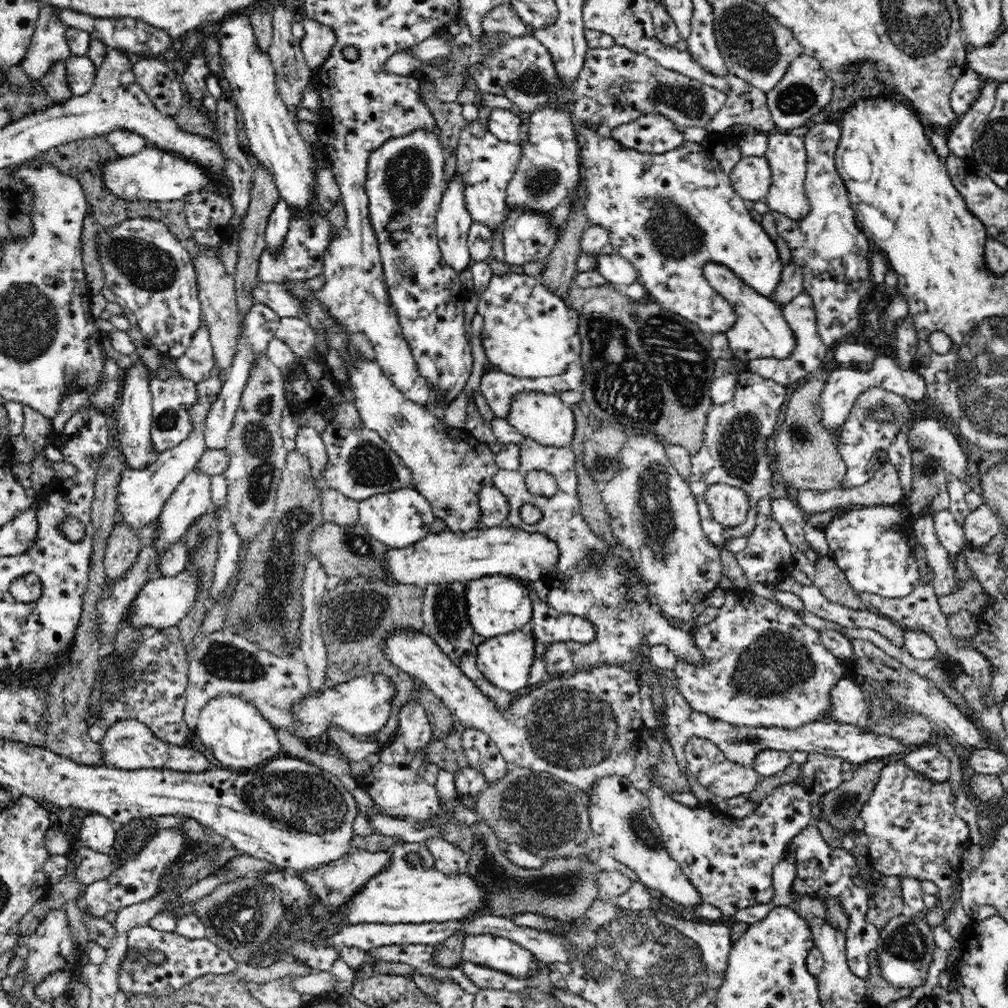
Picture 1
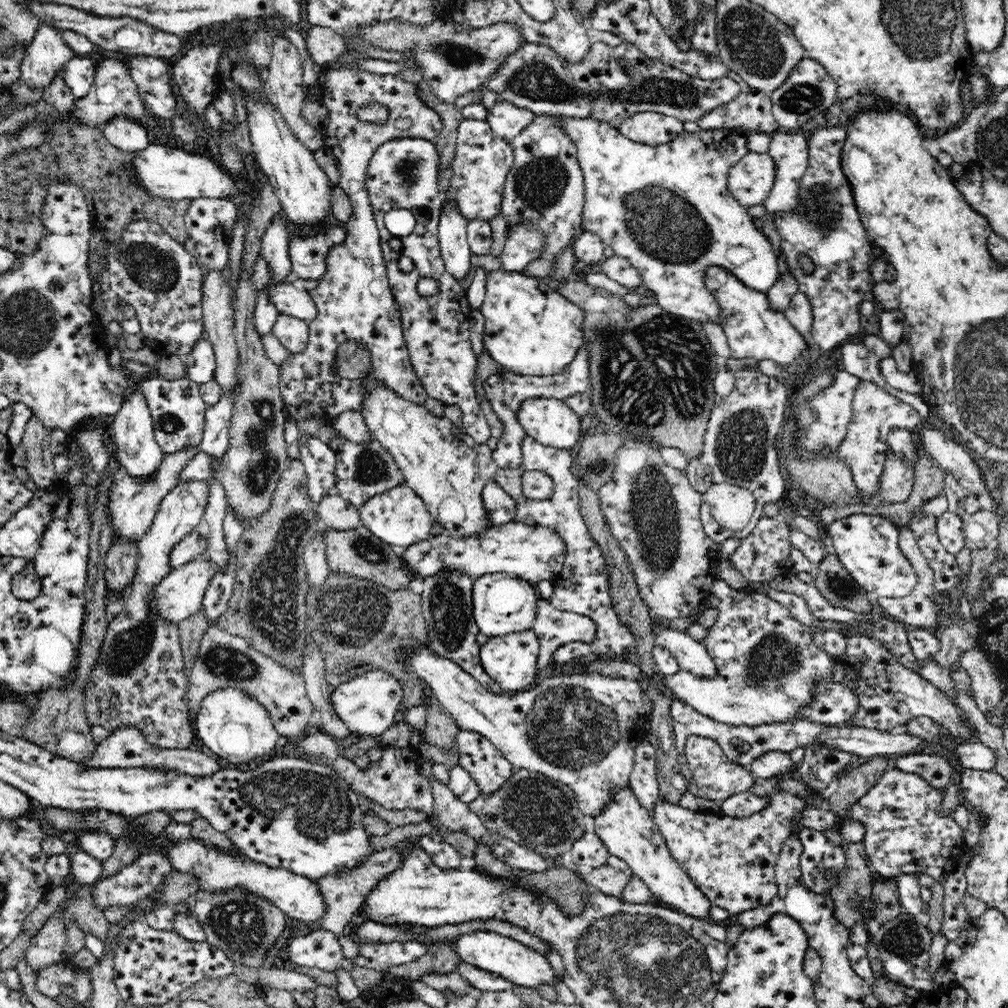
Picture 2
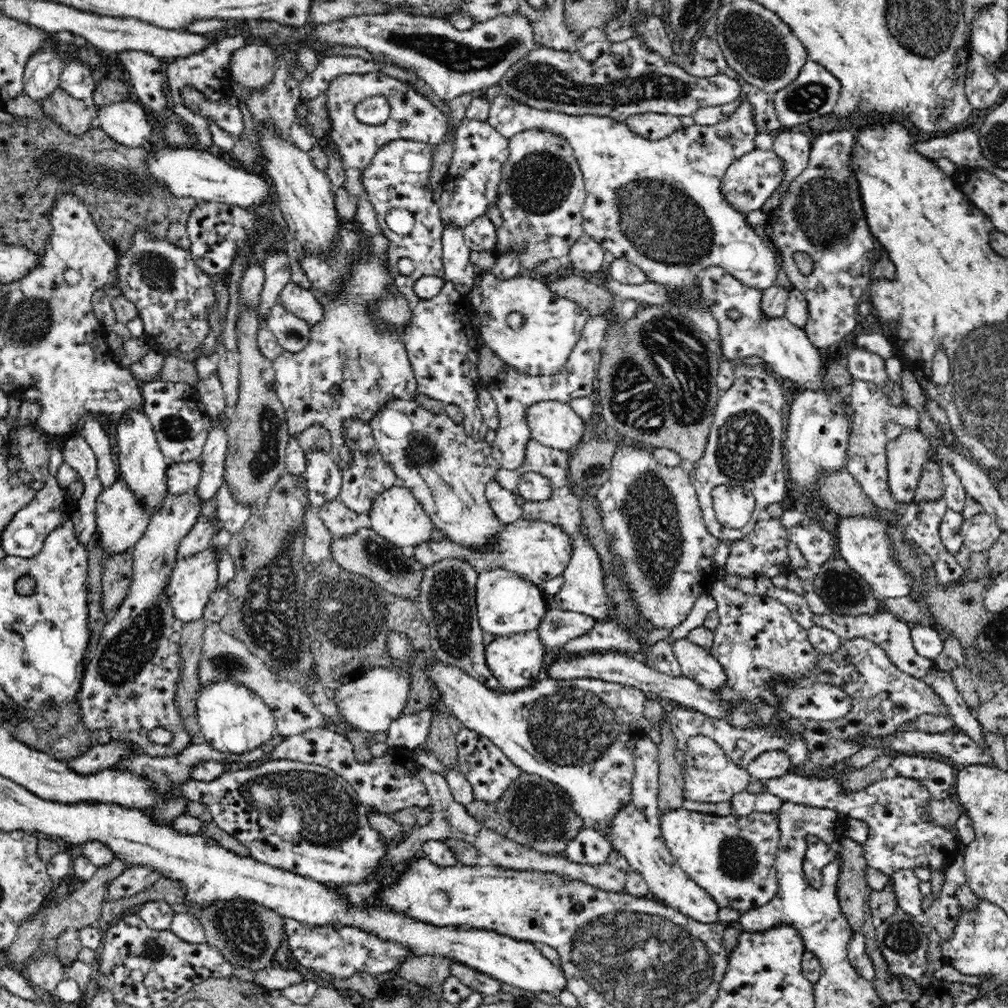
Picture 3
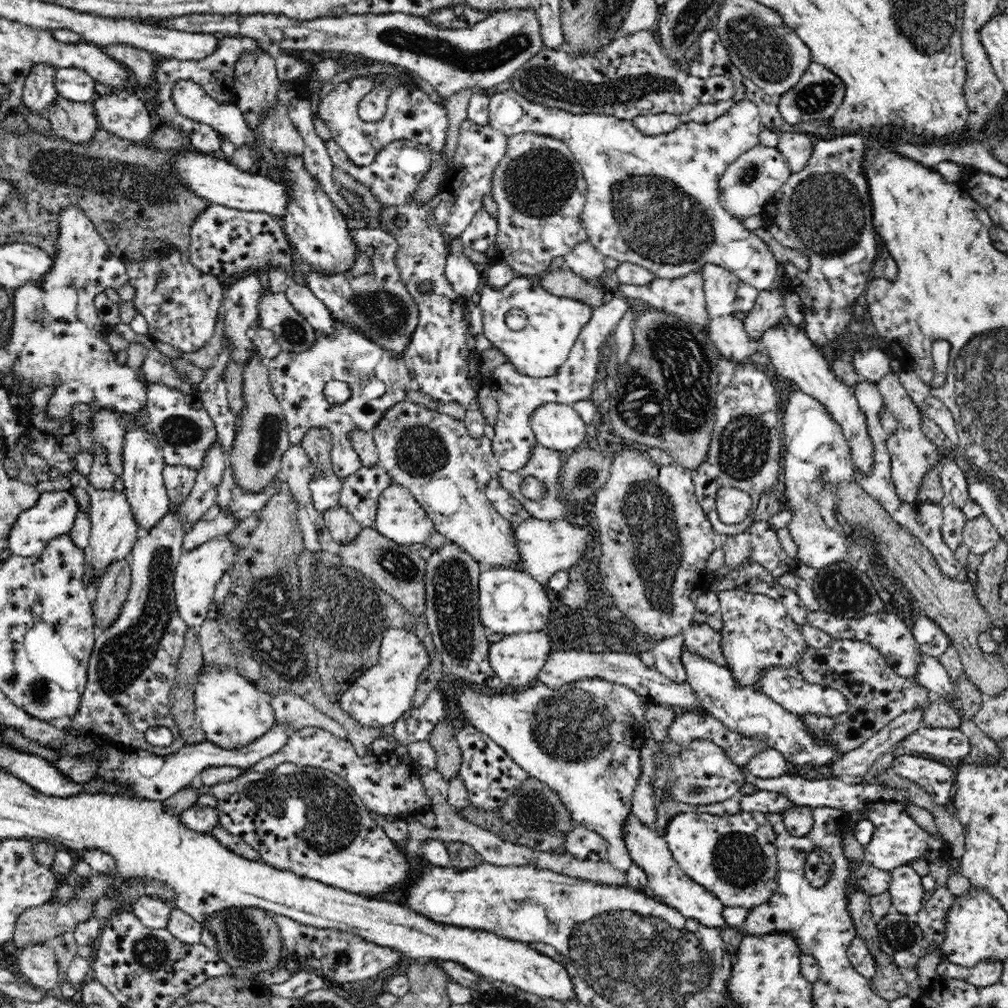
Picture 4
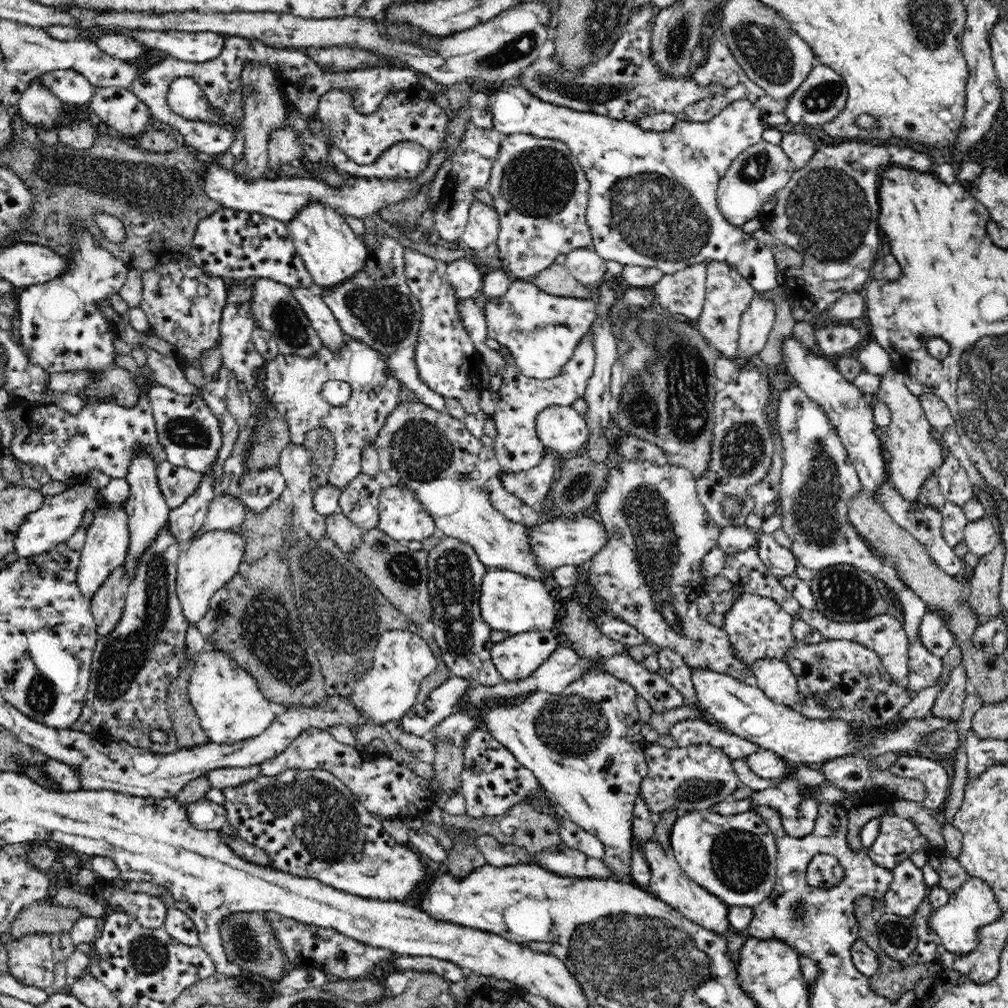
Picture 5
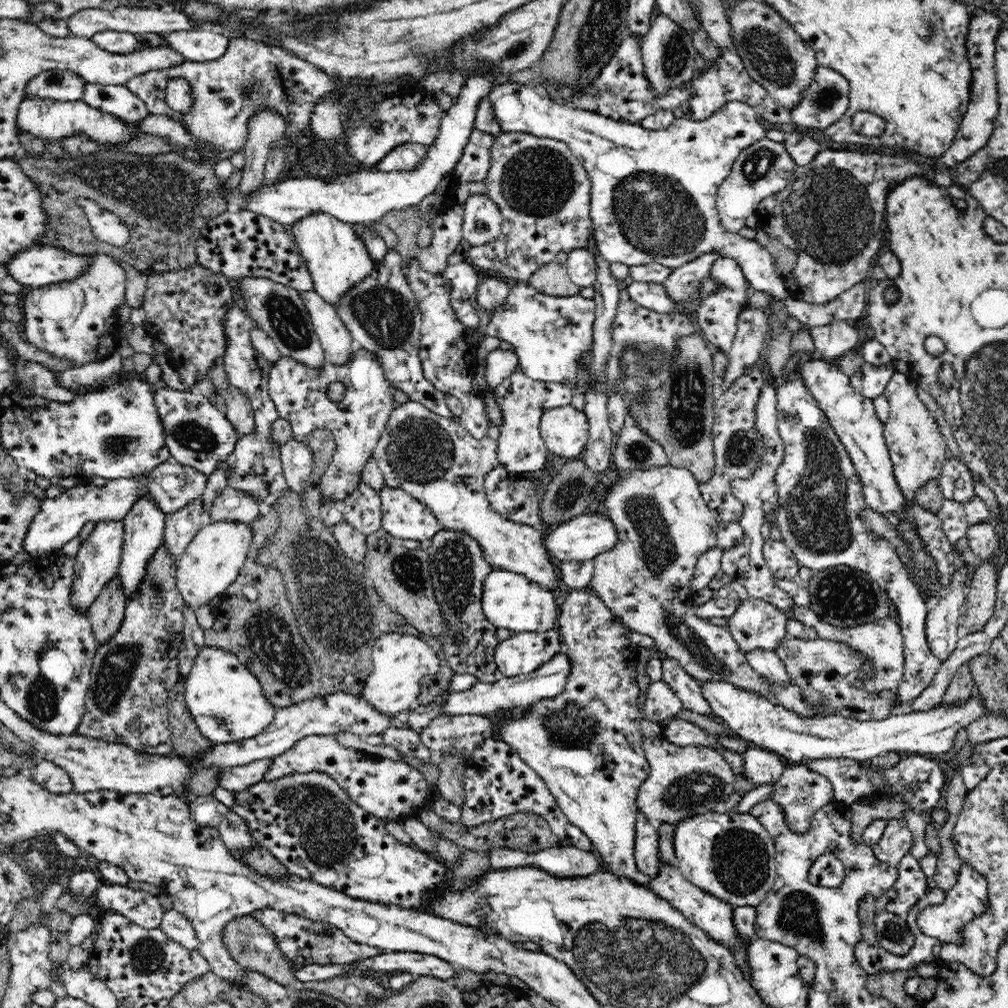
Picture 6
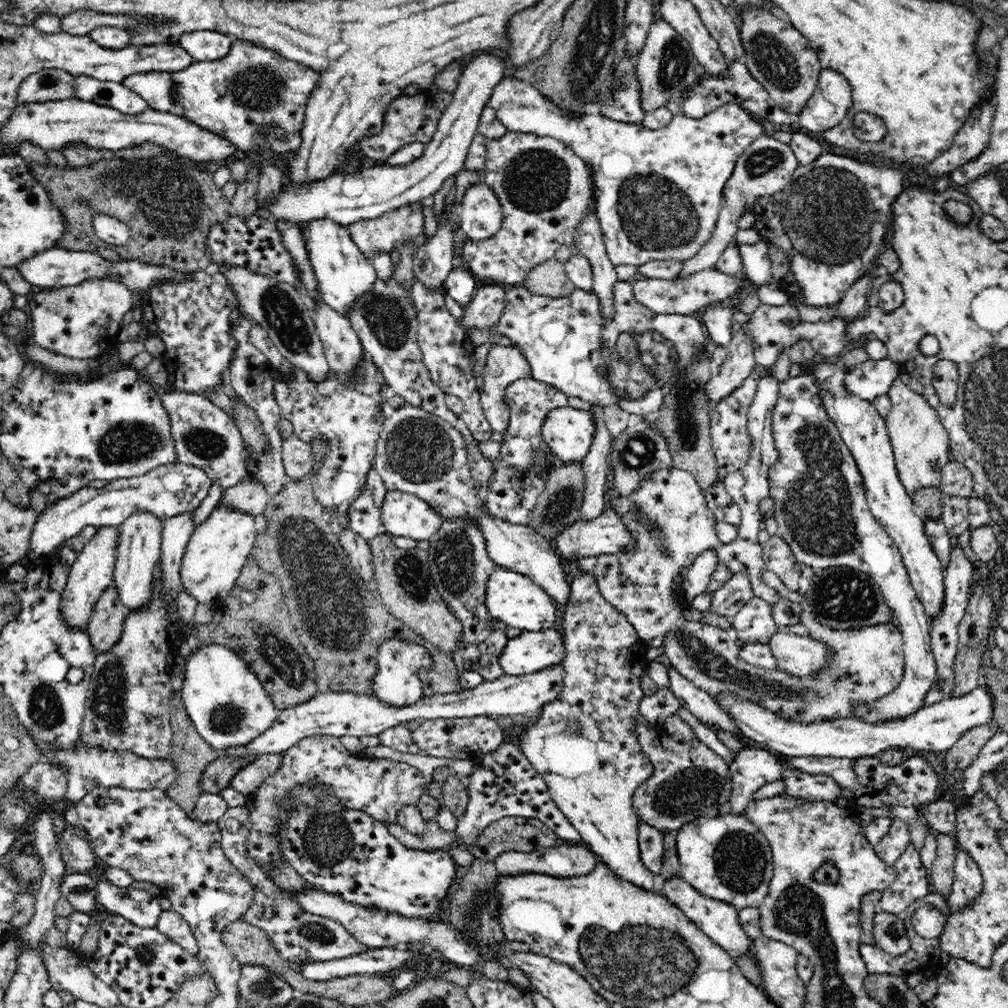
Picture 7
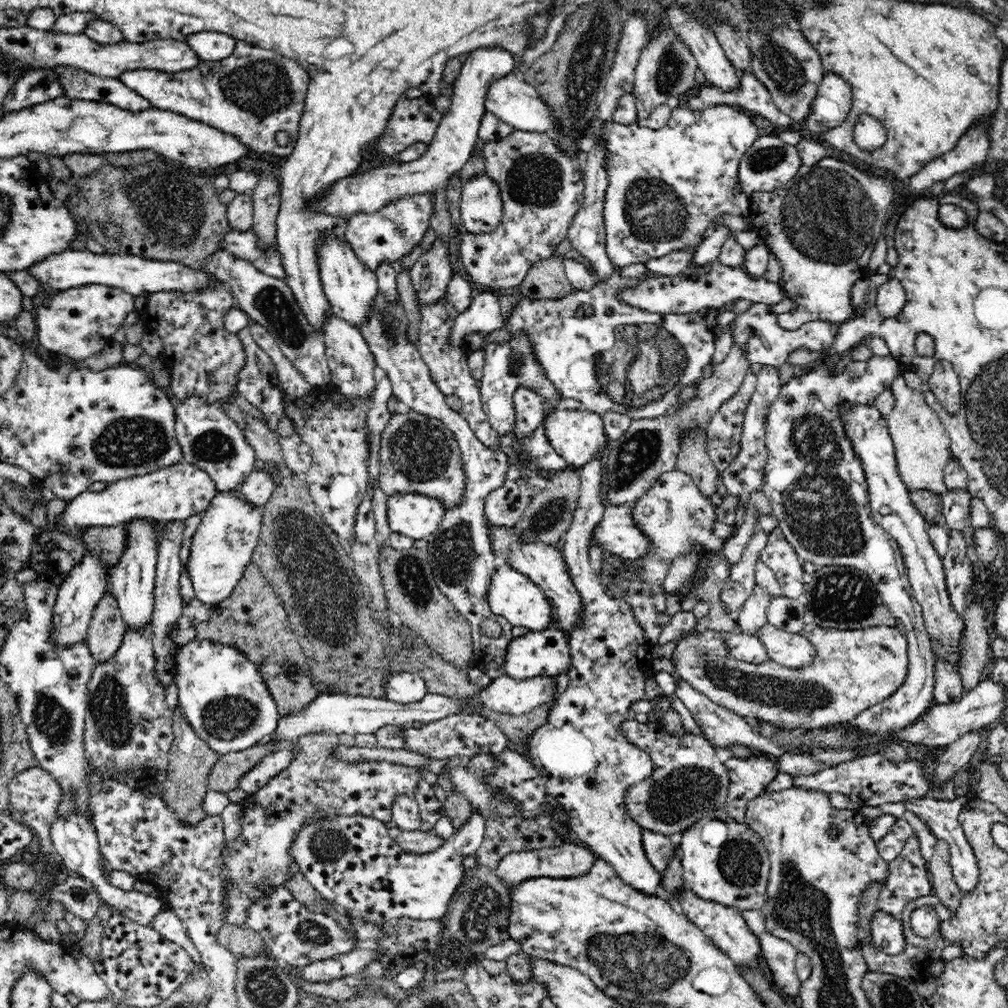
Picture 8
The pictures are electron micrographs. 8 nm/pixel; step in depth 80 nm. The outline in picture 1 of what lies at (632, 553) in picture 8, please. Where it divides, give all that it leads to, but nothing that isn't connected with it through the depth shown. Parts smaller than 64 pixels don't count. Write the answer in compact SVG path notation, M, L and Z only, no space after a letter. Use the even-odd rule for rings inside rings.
M496 526L481 527L469 530L467 533L453 533L450 530L427 534L422 540L407 548L389 548L386 569L392 577L390 584L429 584L438 582L471 581L484 575L500 574L506 577L516 576L516 579L527 583L538 581L542 576L552 572L560 561L558 543L548 535L538 531L526 531L522 527Z

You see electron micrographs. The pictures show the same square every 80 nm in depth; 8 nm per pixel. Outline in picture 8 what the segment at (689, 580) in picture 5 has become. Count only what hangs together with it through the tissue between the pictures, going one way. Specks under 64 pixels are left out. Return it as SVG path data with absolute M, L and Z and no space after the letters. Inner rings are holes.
M680 470L662 473L659 480L647 490L638 502L630 504L634 510L634 519L642 527L643 533L651 539L652 552L647 557L632 561L624 561L618 556L603 558L601 573L598 573L604 590L614 598L624 599L634 607L635 618L643 627L644 634L653 643L660 636L661 630L671 621L673 616L666 614L666 595L662 582L668 574L668 566L677 556L693 550L694 546L702 546L704 551L718 552L724 541L713 534L714 522L717 521L712 503L700 493L698 485L692 477ZM619 570L619 577L612 579L612 572ZM807 620L803 630L816 648L808 666L782 666L772 659L762 663L741 662L730 656L723 633L712 629L702 629L697 635L688 631L678 634L670 659L683 681L716 704L741 717L784 729L817 729L847 723L863 710L890 697L907 677L907 635L901 627L880 625L858 630L834 630Z

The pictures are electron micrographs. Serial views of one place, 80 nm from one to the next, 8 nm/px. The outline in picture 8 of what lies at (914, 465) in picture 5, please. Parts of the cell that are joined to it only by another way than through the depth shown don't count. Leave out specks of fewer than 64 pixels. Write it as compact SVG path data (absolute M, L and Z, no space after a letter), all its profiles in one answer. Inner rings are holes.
M901 374L891 384L891 391L895 406L886 419L902 482L909 492L926 489L942 496L948 490L944 482L945 466L952 459L949 434L937 413L927 404L922 388L912 389Z

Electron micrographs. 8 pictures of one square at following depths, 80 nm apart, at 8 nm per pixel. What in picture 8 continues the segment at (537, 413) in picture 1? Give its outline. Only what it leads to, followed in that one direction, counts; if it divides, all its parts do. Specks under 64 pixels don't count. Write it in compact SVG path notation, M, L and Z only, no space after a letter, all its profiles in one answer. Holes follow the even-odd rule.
M558 408L556 412L548 414L545 418L545 434L552 448L574 468L582 468L598 453L604 454L607 448L607 434L604 422L599 414L588 411L574 411Z

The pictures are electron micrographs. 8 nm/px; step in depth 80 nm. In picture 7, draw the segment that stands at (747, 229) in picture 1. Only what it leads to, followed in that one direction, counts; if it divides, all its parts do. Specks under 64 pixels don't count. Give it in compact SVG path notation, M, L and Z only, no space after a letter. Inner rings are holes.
M506 76L504 79L493 88L492 96L487 103L489 108L494 109L498 120L512 132L523 132L530 134L537 134L540 136L550 136L563 140L570 144L570 148L579 156L586 164L591 166L593 170L593 198L595 198L595 213L598 217L601 231L602 240L609 256L612 265L632 265L642 266L646 262L651 260L688 260L692 256L698 254L698 250L708 242L714 228L716 228L717 218L719 217L720 210L722 208L722 202L724 197L724 188L730 180L732 173L735 170L736 161L739 156L750 146L757 138L762 136L762 124L752 119L753 114L733 103L728 103L720 106L716 110L712 111L712 114L705 114L704 118L692 118L690 115L686 115L683 111L678 112L672 117L672 120L668 123L668 129L660 127L658 130L650 130L641 123L632 124L627 122L618 122L612 120L610 117L602 116L599 114L584 114L584 116L569 116L565 112L561 112L560 108L557 108L556 104L548 100L536 90L532 85L526 83L520 79ZM736 240L732 242L739 250L744 278L751 284L763 286L781 282L773 276L770 257L768 254L768 246L759 244L740 244Z

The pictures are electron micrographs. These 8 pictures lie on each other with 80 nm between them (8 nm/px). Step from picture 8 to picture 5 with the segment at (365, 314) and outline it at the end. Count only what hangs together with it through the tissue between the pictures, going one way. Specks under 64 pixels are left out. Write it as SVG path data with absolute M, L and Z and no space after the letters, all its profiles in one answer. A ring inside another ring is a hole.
M310 204L294 220L287 223L287 229L298 256L313 279L315 289L332 293L367 268L367 246L364 240L332 208L325 208L322 204Z

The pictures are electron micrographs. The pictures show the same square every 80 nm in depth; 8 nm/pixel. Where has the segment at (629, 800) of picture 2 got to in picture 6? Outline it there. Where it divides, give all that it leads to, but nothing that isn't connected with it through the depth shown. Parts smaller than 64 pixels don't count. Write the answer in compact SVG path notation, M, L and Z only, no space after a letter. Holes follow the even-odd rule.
M661 863L658 874L652 879L648 888L658 897L676 907L688 920L720 944L732 948L740 942L741 936L738 936L740 932L736 930L733 922L733 906L720 898L704 893L704 890L698 886L692 885L692 882L686 879L677 866Z

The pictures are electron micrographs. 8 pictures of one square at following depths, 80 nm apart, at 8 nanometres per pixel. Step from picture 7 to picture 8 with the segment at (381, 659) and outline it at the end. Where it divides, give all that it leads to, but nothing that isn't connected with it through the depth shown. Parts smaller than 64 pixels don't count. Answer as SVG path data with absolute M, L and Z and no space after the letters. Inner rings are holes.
M400 670L387 674L383 680L384 698L400 704L421 701L427 692L427 683L419 675Z

